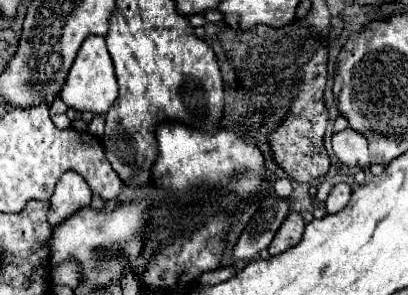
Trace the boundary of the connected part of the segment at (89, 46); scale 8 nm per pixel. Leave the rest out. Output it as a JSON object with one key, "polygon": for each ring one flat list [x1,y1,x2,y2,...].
{"polygon":[[90,35,84,39,70,71,66,77,64,87,60,89,60,97,64,99,64,103,76,111,92,111,96,115,106,113,112,103,118,97,118,81,116,81,116,73,114,73,114,65,110,59,110,53,106,49,106,39,98,37,98,35]]}

